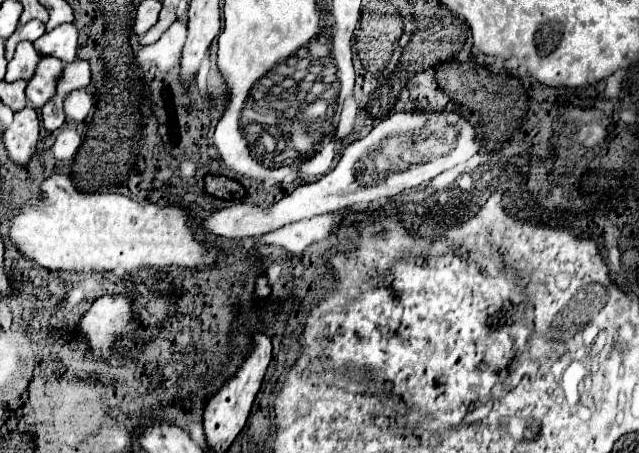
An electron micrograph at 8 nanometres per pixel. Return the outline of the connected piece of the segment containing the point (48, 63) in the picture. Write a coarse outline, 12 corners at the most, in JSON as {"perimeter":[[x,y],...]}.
{"perimeter":[[41,58],[27,84],[27,100],[41,108],[57,92],[65,64]]}

